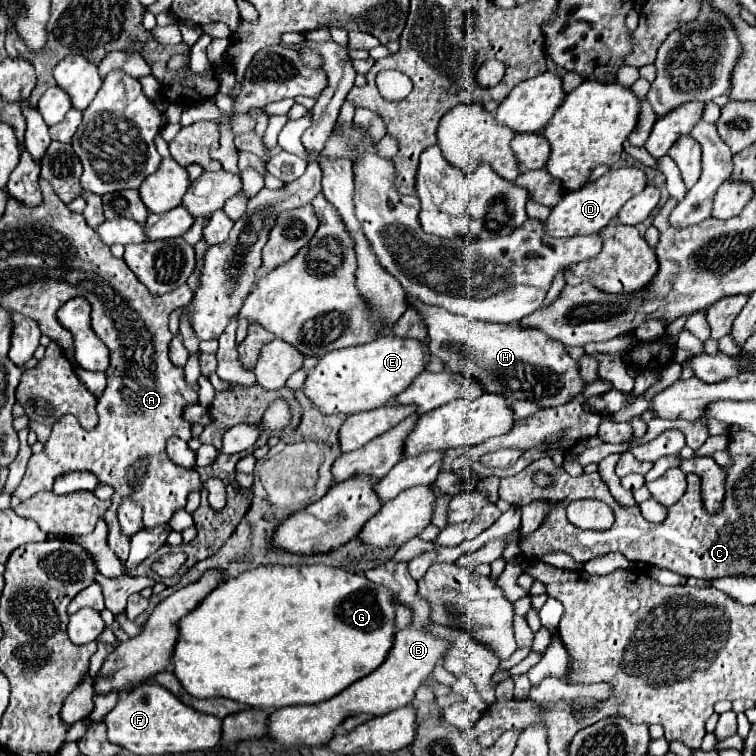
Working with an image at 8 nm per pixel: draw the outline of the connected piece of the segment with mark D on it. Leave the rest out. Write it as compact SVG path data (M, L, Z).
M626 166L626 168L614 168L608 170L604 176L600 176L596 182L586 184L578 192L566 192L564 198L552 208L546 230L550 236L576 236L576 234L592 234L602 230L604 226L612 224L612 220L618 216L620 208L638 192L646 188L646 174L640 168Z

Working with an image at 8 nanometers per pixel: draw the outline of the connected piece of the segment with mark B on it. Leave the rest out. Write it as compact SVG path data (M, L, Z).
M388 562L384 566L368 570L366 578L394 590L398 602L402 602L406 608L412 610L410 626L396 632L394 646L392 646L388 658L384 660L384 664L376 672L368 674L366 678L356 680L352 686L342 690L338 696L334 696L322 704L290 706L290 708L276 710L274 716L270 716L270 724L268 724L268 736L272 736L276 742L286 744L286 746L292 746L292 744L318 746L318 744L328 742L334 734L334 728L348 716L354 716L360 712L368 712L372 716L378 716L378 714L388 714L392 710L412 704L416 690L432 676L432 672L434 672L436 664L442 660L444 652L450 650L448 640L434 636L430 632L430 626L432 626L430 604L426 604L426 600L422 600L422 596L418 596L418 584L408 574L406 564Z

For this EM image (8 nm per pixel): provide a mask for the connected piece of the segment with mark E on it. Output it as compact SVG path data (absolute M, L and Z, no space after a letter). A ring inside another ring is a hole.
M392 334L378 336L368 344L324 354L318 366L310 370L304 382L304 392L324 414L356 414L372 410L410 386L414 376L418 376L428 364L426 354L426 344L420 340L402 340Z

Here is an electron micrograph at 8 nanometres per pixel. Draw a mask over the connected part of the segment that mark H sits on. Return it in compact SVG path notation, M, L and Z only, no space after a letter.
M408 298L408 300L410 300L410 304L418 306L420 314L424 316L424 320L428 324L430 354L438 356L446 364L448 370L460 372L464 376L474 376L478 382L482 382L486 392L496 392L496 394L502 394L506 398L516 398L516 400L538 402L544 408L562 406L582 392L584 382L578 376L576 360L572 360L566 354L566 348L562 344L558 344L556 340L550 340L542 332L524 330L518 324L490 324L490 322L480 322L480 320L468 320L466 316L452 314L444 308L428 306L428 304L422 304L414 298Z

